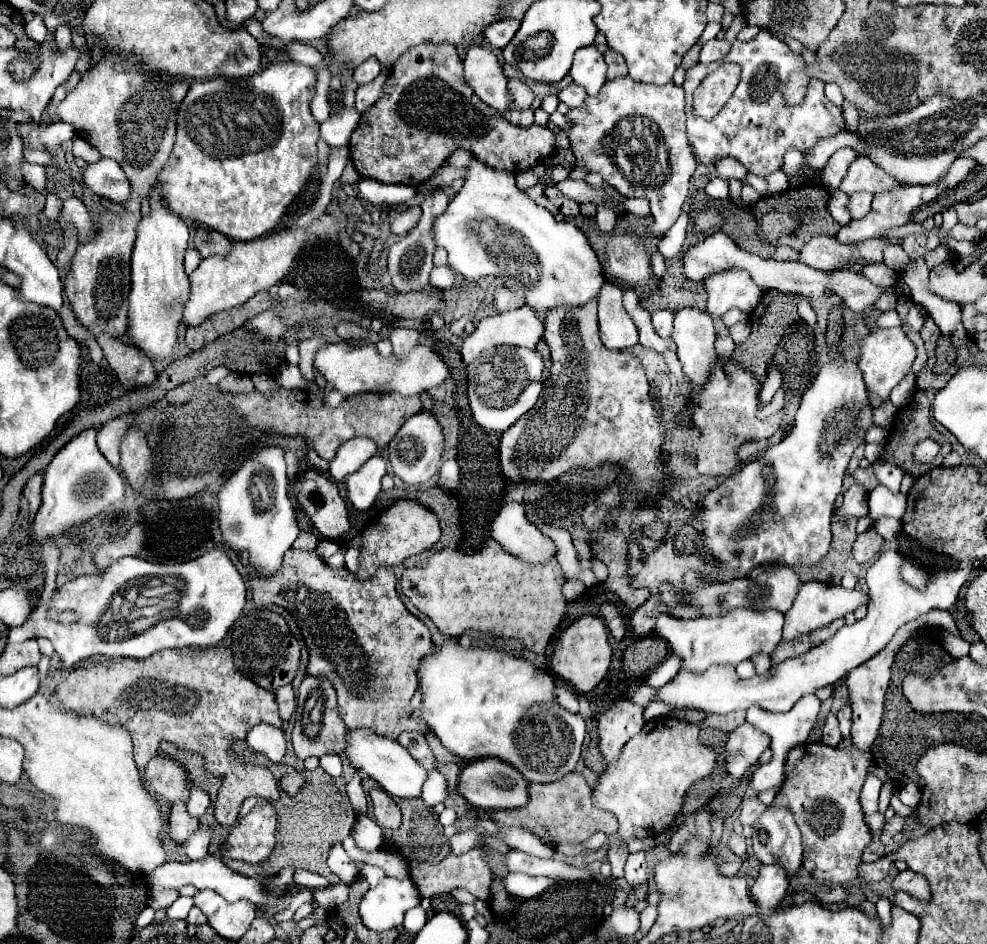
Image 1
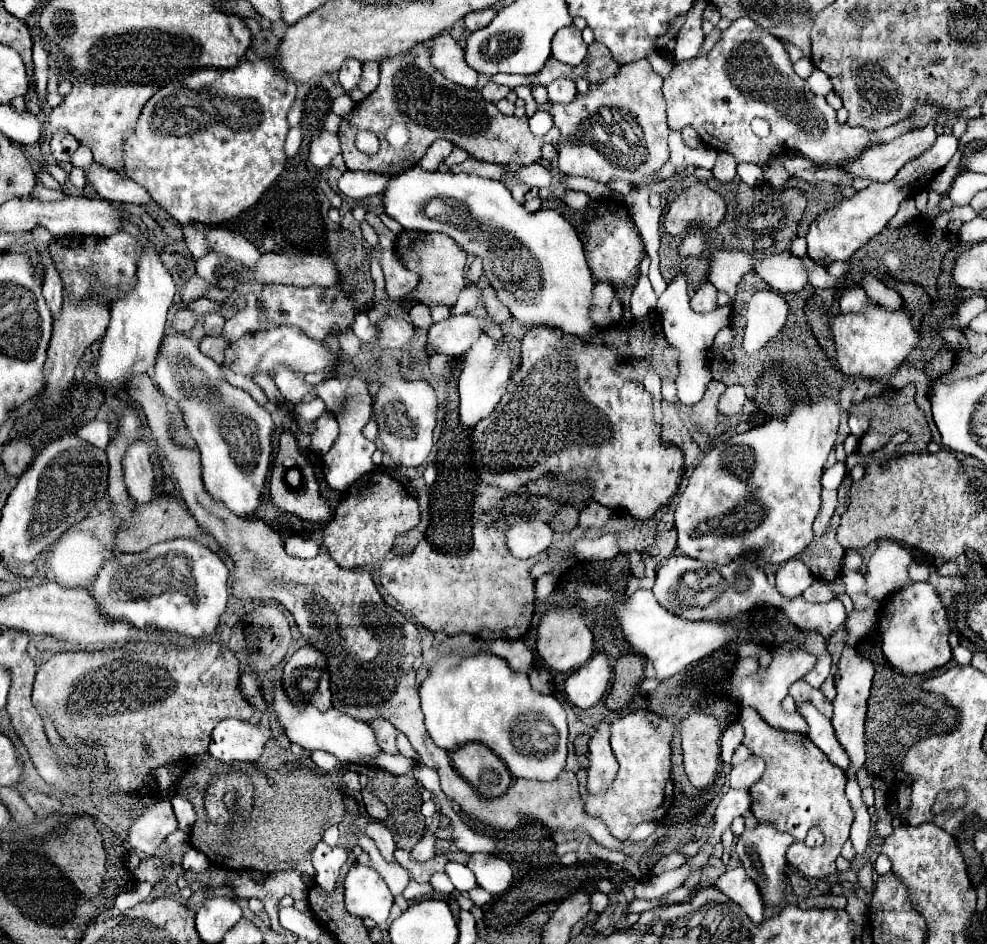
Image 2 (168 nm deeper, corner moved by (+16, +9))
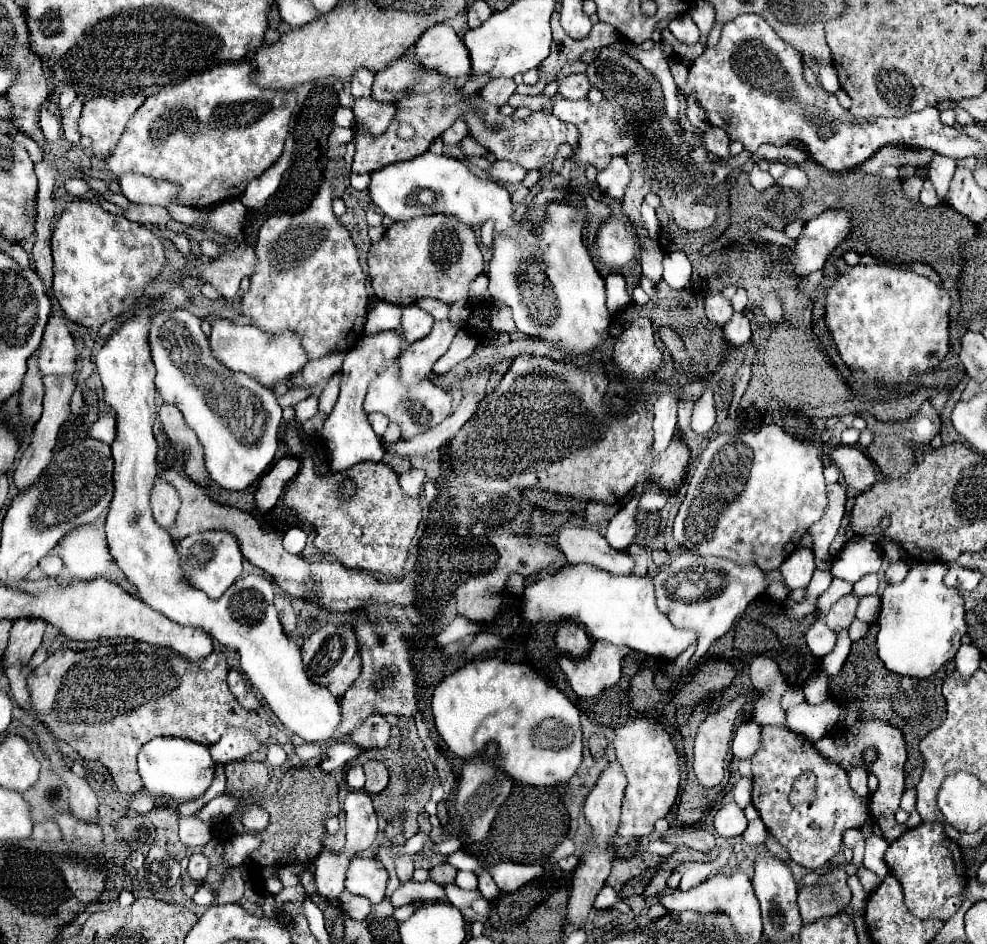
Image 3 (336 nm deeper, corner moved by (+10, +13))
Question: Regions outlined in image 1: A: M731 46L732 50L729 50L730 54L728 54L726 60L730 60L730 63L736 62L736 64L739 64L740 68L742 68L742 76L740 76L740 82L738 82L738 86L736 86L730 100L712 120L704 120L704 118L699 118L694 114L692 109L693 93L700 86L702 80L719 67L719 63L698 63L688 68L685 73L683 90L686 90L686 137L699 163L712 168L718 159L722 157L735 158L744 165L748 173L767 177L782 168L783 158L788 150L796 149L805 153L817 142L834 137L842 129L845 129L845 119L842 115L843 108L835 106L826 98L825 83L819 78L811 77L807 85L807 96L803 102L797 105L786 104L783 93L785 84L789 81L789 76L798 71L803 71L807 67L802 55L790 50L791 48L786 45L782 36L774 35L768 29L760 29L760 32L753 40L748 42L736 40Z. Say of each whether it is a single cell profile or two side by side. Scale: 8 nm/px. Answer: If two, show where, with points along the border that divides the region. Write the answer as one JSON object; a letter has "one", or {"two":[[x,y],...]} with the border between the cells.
{"A":"one"}

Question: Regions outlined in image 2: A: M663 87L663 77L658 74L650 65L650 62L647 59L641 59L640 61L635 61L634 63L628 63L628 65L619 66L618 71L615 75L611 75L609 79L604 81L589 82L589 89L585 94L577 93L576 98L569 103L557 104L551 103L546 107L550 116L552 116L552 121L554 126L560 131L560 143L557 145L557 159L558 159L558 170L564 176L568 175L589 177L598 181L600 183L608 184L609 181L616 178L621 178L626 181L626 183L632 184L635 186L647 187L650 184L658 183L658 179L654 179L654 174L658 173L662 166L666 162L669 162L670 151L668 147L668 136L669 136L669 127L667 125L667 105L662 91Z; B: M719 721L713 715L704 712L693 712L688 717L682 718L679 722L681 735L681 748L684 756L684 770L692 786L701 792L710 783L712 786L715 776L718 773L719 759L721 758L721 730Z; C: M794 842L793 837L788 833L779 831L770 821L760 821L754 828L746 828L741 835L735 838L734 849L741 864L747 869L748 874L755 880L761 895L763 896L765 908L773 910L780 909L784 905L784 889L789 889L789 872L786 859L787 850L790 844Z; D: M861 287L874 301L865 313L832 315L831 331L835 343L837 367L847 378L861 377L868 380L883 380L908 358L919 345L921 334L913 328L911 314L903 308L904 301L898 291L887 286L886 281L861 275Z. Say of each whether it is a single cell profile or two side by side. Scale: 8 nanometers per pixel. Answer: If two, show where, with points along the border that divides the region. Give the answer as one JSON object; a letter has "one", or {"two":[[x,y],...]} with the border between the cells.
{"A":"one","B":"one","C":"one","D":{"two":[[875,304],[880,304],[891,311],[903,308]]}}

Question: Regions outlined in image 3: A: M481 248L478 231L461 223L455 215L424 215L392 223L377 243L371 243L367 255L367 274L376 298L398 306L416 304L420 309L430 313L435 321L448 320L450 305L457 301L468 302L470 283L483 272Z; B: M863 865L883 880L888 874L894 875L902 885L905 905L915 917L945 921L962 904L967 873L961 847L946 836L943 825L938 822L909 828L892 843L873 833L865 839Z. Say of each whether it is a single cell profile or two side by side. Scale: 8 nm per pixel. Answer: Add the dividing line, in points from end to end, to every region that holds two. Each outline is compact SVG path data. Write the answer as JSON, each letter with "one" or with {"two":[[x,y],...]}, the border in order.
{"A":{"two":[[414,303],[424,297],[433,297],[449,305]]},"B":{"two":[[889,843],[883,857],[889,873]]}}

